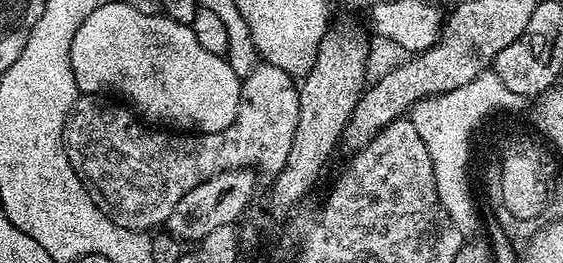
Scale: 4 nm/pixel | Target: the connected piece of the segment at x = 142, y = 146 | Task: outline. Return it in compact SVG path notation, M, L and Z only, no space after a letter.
M265 62L257 63L256 69L243 77L238 114L234 122L221 132L177 134L172 130L157 130L141 123L131 107L123 103L111 104L108 100L111 99L96 94L84 94L77 99L68 123L64 125L64 149L72 169L92 193L101 210L118 226L137 230L151 229L151 224L163 225L170 210L174 210L174 206L178 206L178 202L182 202L182 198L194 190L194 186L206 182L219 172L228 172L232 168L252 170L257 168L255 164L270 174L281 172L294 142L300 110L297 81L277 66Z

